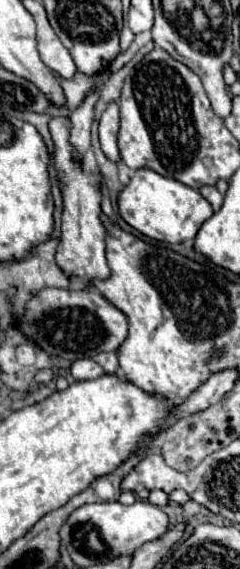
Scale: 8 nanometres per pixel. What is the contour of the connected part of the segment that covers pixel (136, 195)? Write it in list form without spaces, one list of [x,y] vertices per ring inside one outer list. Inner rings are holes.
[[[141,168],[119,194],[119,214],[141,234],[159,242],[175,244],[183,240],[193,240],[203,222],[213,216],[213,208],[197,190],[173,178],[165,178],[149,168]]]

